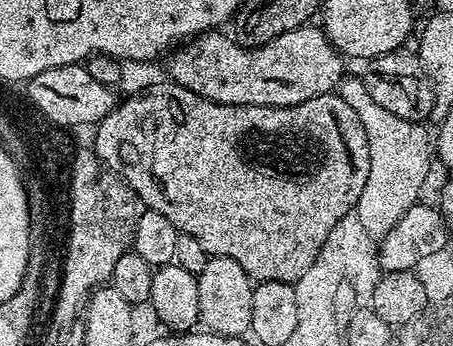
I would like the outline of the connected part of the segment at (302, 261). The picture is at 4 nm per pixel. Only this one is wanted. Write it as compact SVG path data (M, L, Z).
M172 79L164 80L151 86L146 93L137 93L130 101L122 100L113 106L113 110L96 126L97 138L91 142L93 152L105 169L117 174L134 189L144 208L159 211L159 215L171 219L178 233L194 237L210 257L235 259L235 263L239 263L239 267L243 267L243 271L247 271L247 275L257 283L296 282L326 248L329 239L334 236L333 228L348 213L350 216L356 210L359 195L363 195L363 187L367 187L367 171L371 171L371 151L367 147L367 131L363 131L359 115L348 103L343 103L343 99L336 92L324 93L315 99L307 99L307 103L287 107L224 105L200 97L195 91L187 91L187 87L177 84Z

